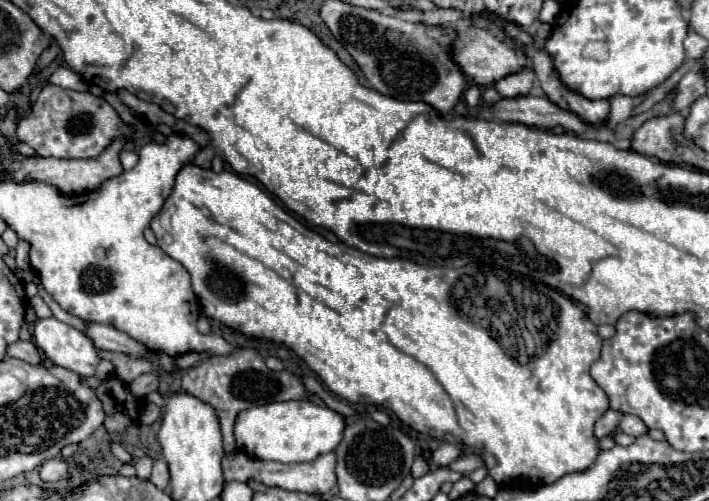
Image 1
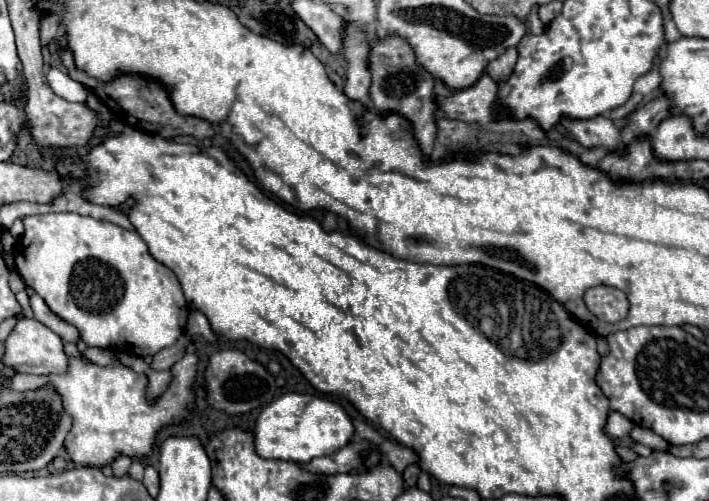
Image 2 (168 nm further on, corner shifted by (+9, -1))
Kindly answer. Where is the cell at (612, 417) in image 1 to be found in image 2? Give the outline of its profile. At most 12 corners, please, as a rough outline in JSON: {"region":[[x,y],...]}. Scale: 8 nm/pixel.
{"region":[[608,416],[606,432],[624,438],[632,430],[626,416]]}

